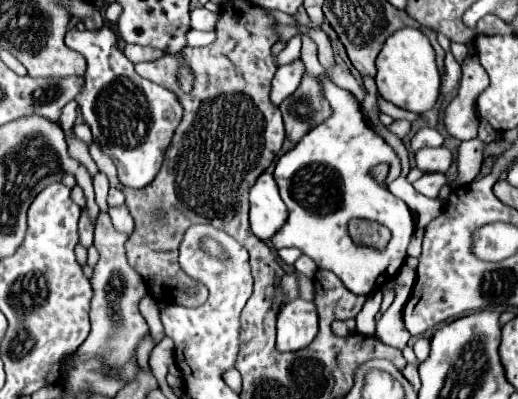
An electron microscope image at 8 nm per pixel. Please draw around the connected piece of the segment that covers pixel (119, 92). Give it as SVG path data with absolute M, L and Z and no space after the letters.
M110 26L98 32L70 30L66 46L86 58L86 84L76 102L84 122L92 128L94 142L114 160L122 186L144 188L160 170L172 132L182 120L180 102L164 86L136 74L134 64L118 50L118 36Z

